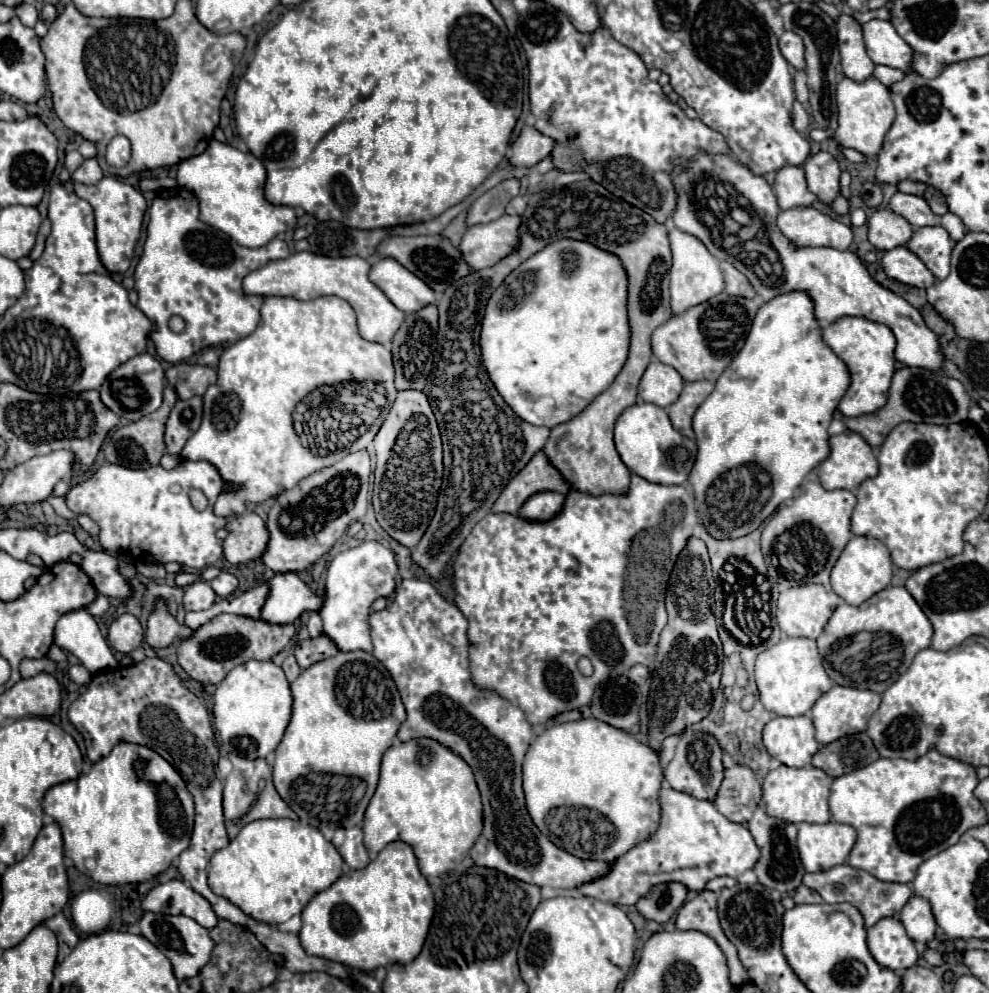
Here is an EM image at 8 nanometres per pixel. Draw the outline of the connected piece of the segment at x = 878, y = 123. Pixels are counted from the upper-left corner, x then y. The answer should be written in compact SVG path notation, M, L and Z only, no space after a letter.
M869 77L861 83L853 79L843 79L837 87L837 129L833 133L833 139L839 147L855 149L865 157L875 157L879 153L879 147L883 145L883 137L889 131L891 123L895 119L895 105L891 101L889 89L877 81L875 77Z

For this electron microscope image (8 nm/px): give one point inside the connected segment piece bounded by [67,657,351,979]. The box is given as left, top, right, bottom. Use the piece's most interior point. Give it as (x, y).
(145, 703)

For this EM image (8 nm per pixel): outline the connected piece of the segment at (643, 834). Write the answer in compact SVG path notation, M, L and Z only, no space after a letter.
M593 717L549 727L543 735L539 735L533 741L533 745L529 747L525 761L523 761L523 791L525 791L527 811L533 819L533 823L539 827L539 831L543 831L543 835L547 835L547 839L551 839L551 843L555 843L559 849L565 849L567 853L571 853L579 859L597 859L597 861L613 863L617 857L627 853L635 843L641 843L651 833L655 833L655 829L659 827L659 817L661 817L661 807L657 801L659 787L661 787L661 759L659 759L659 755L655 751L651 751L651 747L647 747L645 743L635 741L629 733L619 731L615 727L607 727L607 723L599 723L599 719L593 719Z

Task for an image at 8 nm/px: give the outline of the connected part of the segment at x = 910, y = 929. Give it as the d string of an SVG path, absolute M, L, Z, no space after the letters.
M913 895L907 903L907 907L903 907L899 919L905 925L907 935L915 943L929 943L929 941L935 939L937 925L935 925L931 905L929 905L927 899Z

